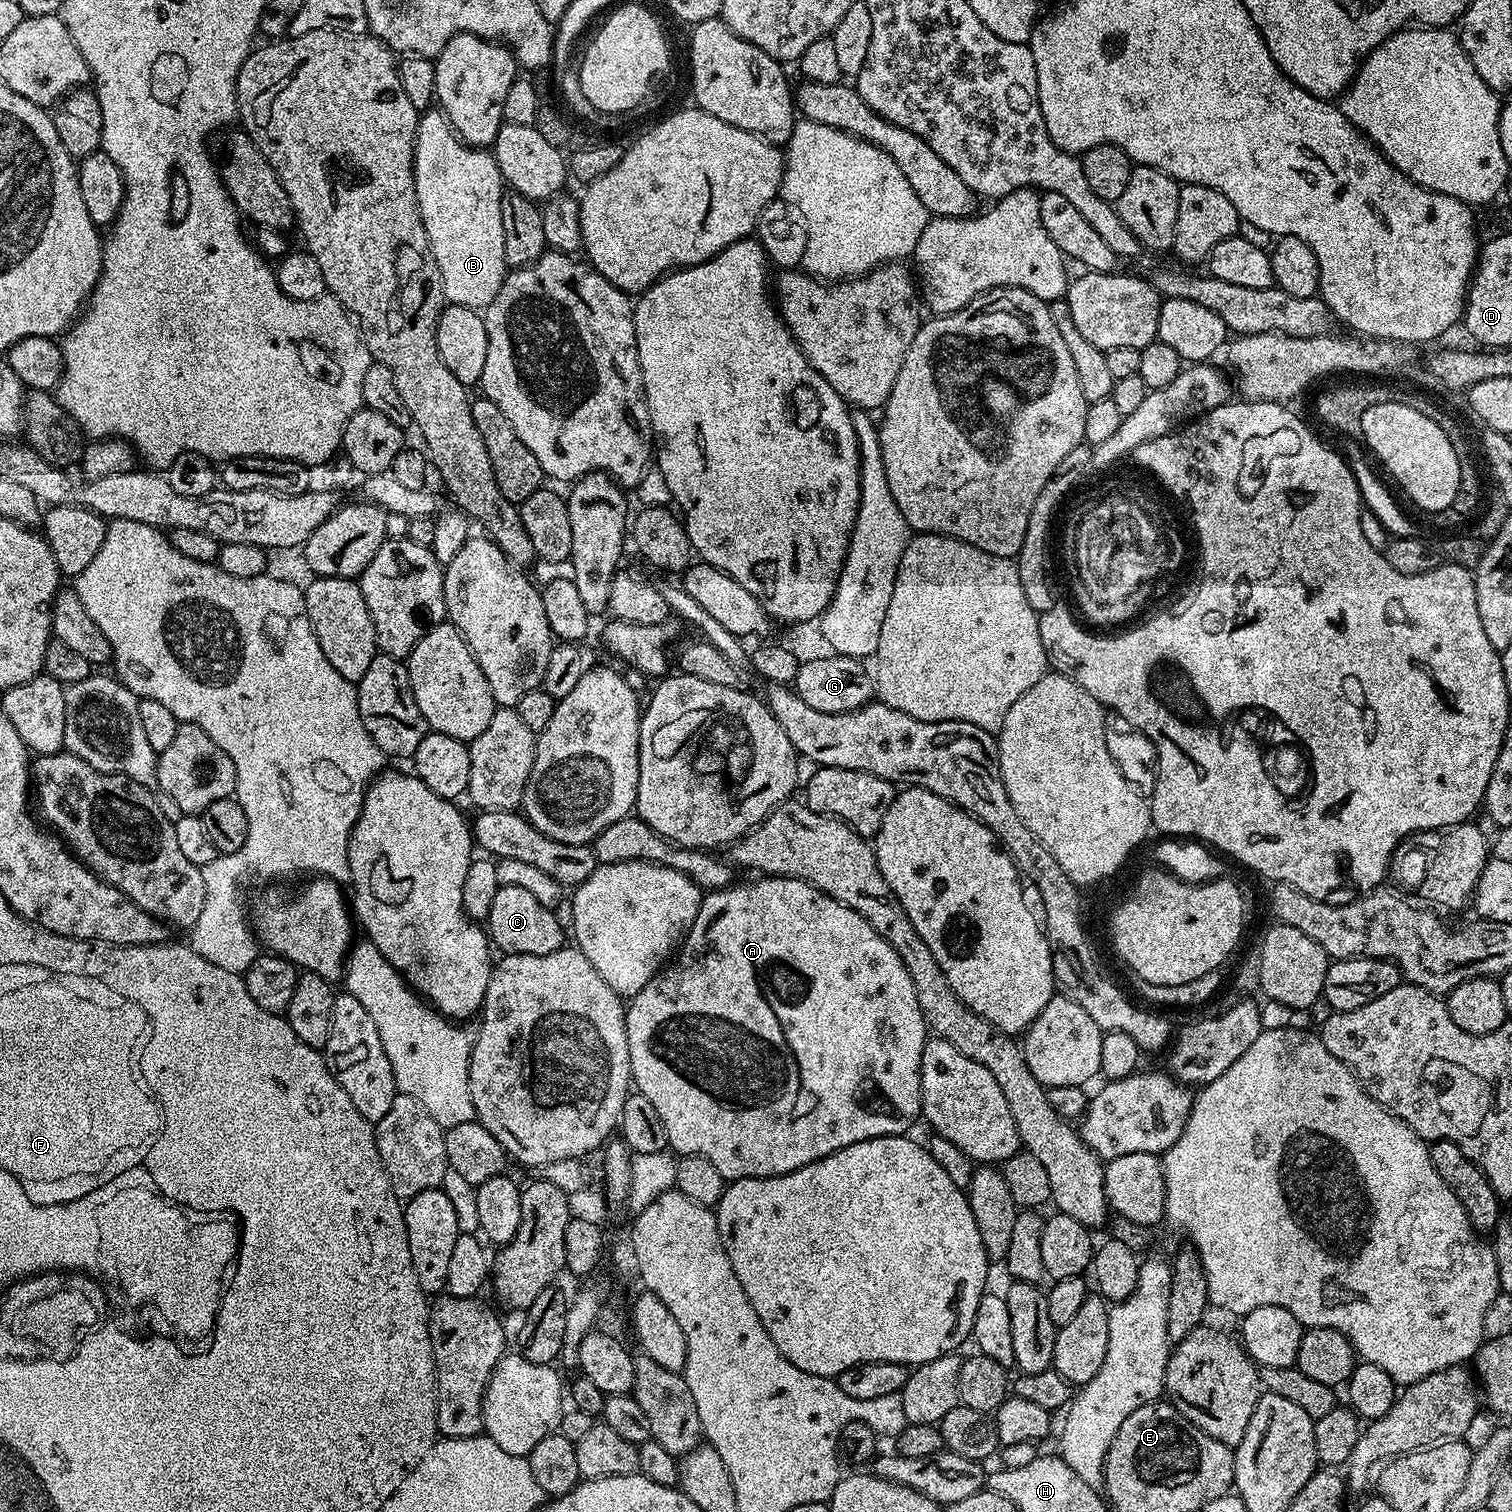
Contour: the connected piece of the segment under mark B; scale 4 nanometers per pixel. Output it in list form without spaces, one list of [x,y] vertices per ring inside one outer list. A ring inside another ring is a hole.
[[[429,110],[416,125],[414,162],[416,197],[442,278],[445,301],[483,310],[502,290],[506,275],[500,205],[506,181],[498,170],[495,155],[464,143],[443,112]]]

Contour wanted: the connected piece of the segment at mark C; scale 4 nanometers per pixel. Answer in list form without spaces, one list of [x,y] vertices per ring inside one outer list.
[[[502,884],[497,887],[486,921],[486,931],[491,943],[501,953],[510,956],[514,954],[550,954],[554,950],[565,947],[566,944],[566,940],[564,940],[566,929],[558,924],[553,909],[542,906],[542,902],[538,902],[538,898],[532,897],[529,892],[522,890],[519,886]]]

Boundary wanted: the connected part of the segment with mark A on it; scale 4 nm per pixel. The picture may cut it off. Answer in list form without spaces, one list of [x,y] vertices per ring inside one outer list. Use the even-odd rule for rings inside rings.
[[[767,874],[752,879],[756,880],[750,881],[749,884],[733,882],[727,888],[717,888],[709,891],[701,899],[698,914],[694,918],[692,925],[689,926],[678,951],[675,953],[674,959],[667,966],[661,967],[660,971],[656,973],[656,977],[650,982],[646,982],[646,986],[642,986],[642,990],[638,990],[638,994],[627,1001],[624,1013],[626,1038],[628,1039],[628,1049],[630,1050],[632,1084],[635,1091],[644,1095],[647,1101],[654,1106],[655,1113],[658,1114],[658,1118],[661,1119],[661,1124],[665,1128],[667,1147],[680,1156],[701,1156],[706,1158],[718,1169],[718,1174],[722,1174],[722,1178],[726,1182],[741,1180],[742,1178],[766,1178],[767,1176],[790,1174],[818,1158],[826,1158],[826,1154],[834,1154],[834,1150],[842,1150],[846,1146],[854,1146],[854,1142],[866,1142],[870,1138],[878,1138],[879,1136],[905,1135],[909,1131],[908,1127],[915,1122],[916,1116],[918,1120],[918,1117],[921,1115],[920,1063],[922,1062],[924,1042],[930,1036],[930,1029],[925,1024],[924,1015],[918,1006],[918,994],[914,994],[914,982],[910,982],[910,974],[906,970],[902,958],[894,950],[894,946],[890,946],[890,942],[886,942],[886,938],[882,938],[882,934],[878,934],[878,930],[874,930],[874,926],[870,926],[867,918],[854,910],[850,910],[850,906],[830,898],[830,894],[818,890],[813,884],[805,880],[799,880],[793,876],[770,876]]]

